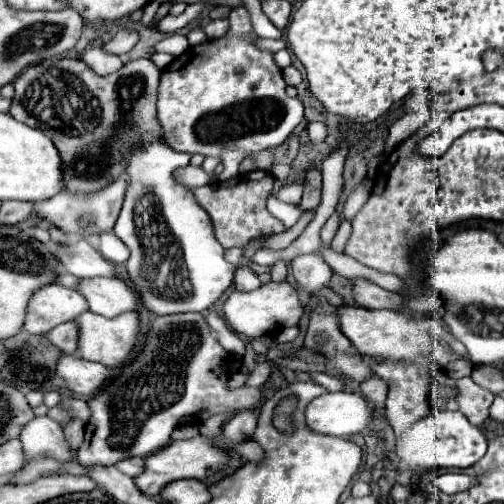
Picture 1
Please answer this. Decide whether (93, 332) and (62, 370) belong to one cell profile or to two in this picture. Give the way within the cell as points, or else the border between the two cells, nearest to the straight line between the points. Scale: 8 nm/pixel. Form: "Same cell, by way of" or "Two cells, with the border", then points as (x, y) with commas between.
Two cells, with the border (77, 354), (78, 356), (81, 356), (83, 359), (86, 359), (87, 361), (101, 363), (101, 365), (105, 365), (105, 367), (110, 367), (113, 370)

